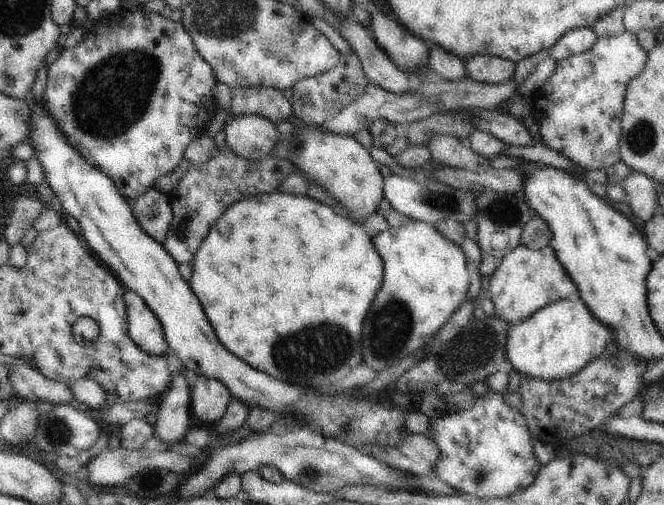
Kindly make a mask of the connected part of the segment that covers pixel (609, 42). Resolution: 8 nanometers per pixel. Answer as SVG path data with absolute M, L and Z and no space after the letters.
M624 31L617 37L599 38L584 54L557 62L556 72L531 96L533 115L545 146L566 156L582 169L595 171L608 168L621 159L621 116L627 86L644 70L648 49L643 48L635 34Z

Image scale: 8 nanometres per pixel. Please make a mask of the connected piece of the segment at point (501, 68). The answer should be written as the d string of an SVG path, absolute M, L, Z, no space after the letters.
M482 55L468 60L470 79L486 85L499 85L510 81L515 76L517 63L494 55Z

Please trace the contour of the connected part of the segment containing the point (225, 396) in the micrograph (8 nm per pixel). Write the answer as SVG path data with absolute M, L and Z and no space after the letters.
M198 377L190 391L191 412L202 424L216 426L226 414L231 394L219 380Z

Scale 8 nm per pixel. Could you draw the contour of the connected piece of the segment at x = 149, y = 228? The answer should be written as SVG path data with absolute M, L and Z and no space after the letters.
M152 187L132 202L131 209L140 228L162 244L173 217L169 196Z

